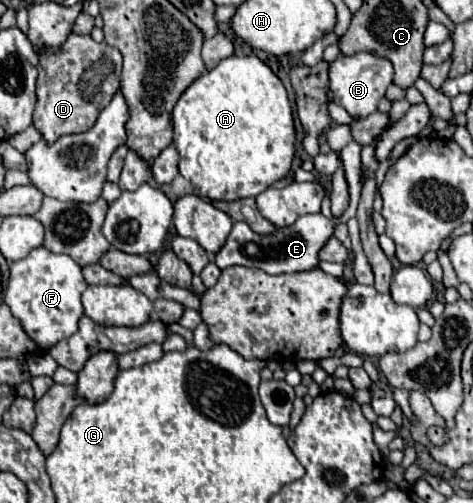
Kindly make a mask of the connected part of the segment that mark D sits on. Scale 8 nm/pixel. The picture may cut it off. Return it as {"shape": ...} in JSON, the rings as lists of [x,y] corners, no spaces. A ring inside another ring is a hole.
{"shape":[[[70,34],[66,42],[60,46],[60,50],[52,52],[50,48],[42,48],[38,54],[40,64],[40,76],[38,76],[38,102],[34,110],[34,128],[42,134],[42,140],[46,144],[54,144],[60,136],[66,134],[80,134],[86,132],[94,126],[100,110],[112,100],[112,96],[120,88],[120,72],[122,72],[122,54],[120,50],[108,46],[106,42],[98,44],[90,36],[80,36],[80,34]]]}

